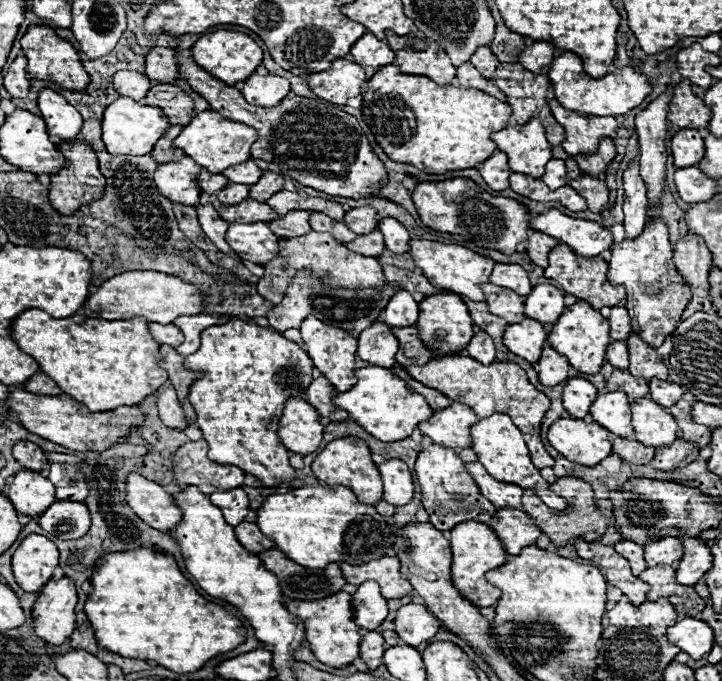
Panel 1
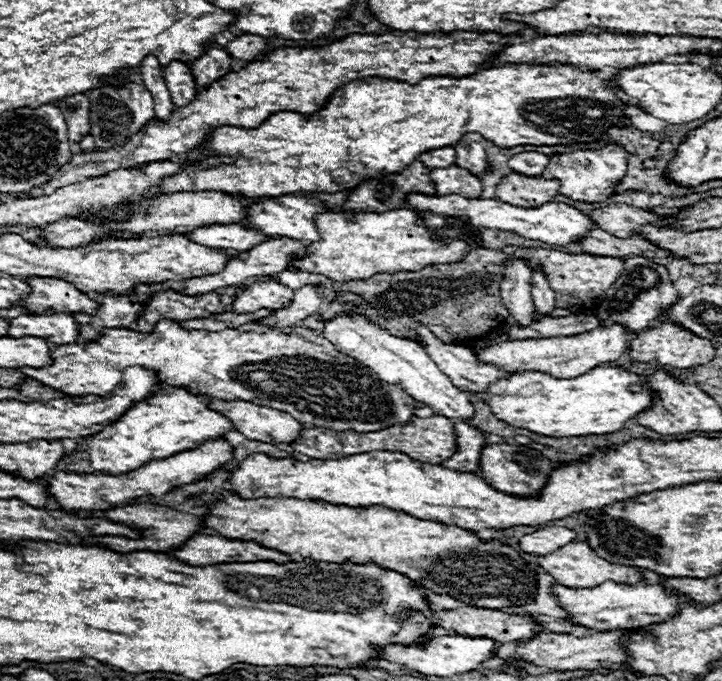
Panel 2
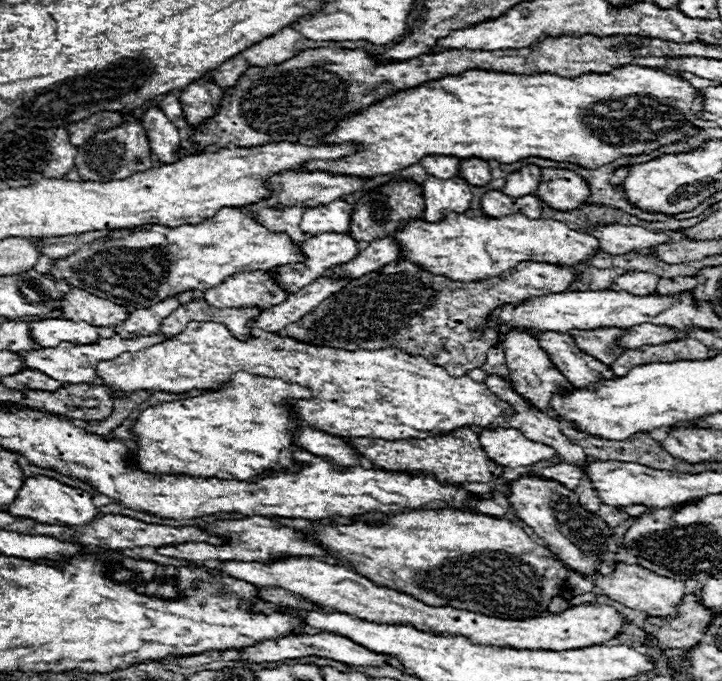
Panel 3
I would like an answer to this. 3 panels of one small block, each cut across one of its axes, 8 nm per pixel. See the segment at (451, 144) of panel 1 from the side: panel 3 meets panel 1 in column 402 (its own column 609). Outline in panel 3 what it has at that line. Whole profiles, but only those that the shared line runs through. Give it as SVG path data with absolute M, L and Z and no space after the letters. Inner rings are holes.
M628 64L624 68L616 68L608 74L584 74L578 78L562 78L556 74L532 74L532 76L522 76L522 74L502 74L502 72L486 72L486 70L468 70L462 72L458 76L446 76L442 80L432 80L426 84L420 84L416 88L404 90L404 92L396 92L380 102L376 102L374 106L370 106L368 110L360 112L360 114L352 114L348 118L344 118L344 122L340 122L340 126L336 126L336 130L332 130L332 134L326 134L320 138L320 142L326 144L364 144L364 150L360 150L360 154L352 154L348 158L340 158L340 162L308 162L308 166L304 166L304 170L328 170L334 174L350 174L350 176L360 176L360 178L374 178L374 176L382 176L382 174L392 174L398 172L402 168L408 168L416 162L420 162L420 158L424 156L432 156L432 154L448 154L448 156L456 156L456 158L484 158L484 160L498 160L502 164L512 164L518 160L524 160L528 156L536 156L536 158L544 158L544 160L554 160L554 162L570 162L570 164L578 164L582 168L600 168L604 164L614 162L620 156L642 156L642 154L650 154L652 150L658 150L664 144L676 144L680 140L686 140L690 136L696 134L696 126L690 126L690 118L696 120L700 118L704 110L704 98L700 96L700 90L694 88L688 80L684 80L682 76L672 76L666 74L660 68L646 68L646 66L634 66Z

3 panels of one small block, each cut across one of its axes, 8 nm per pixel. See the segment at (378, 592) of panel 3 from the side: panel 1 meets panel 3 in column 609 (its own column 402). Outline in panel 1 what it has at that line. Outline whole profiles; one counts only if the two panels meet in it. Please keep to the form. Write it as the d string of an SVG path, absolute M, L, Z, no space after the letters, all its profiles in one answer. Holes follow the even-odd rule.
M404 604L398 608L394 626L398 638L408 646L418 646L440 630L436 618L422 604Z

